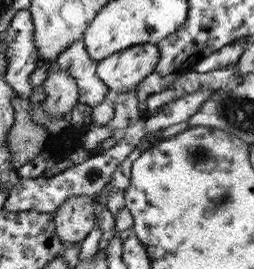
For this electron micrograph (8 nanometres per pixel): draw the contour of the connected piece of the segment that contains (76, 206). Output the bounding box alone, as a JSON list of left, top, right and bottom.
[55,196,96,244]

